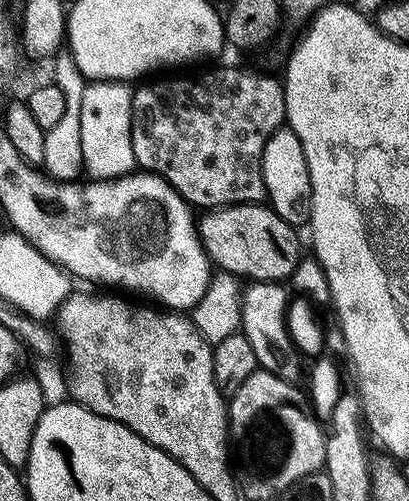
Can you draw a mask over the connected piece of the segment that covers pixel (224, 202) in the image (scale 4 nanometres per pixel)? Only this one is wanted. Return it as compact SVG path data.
M225 66L222 70L205 70L202 74L185 74L182 78L154 77L154 82L145 80L141 87L133 90L133 119L131 120L131 144L133 145L134 163L142 171L157 174L169 185L180 198L185 199L190 207L214 208L241 203L260 203L266 197L263 184L263 172L261 171L261 157L263 148L269 137L276 130L282 129L285 122L285 88L280 81L277 82L269 74L256 74L253 70L236 70L233 66Z

